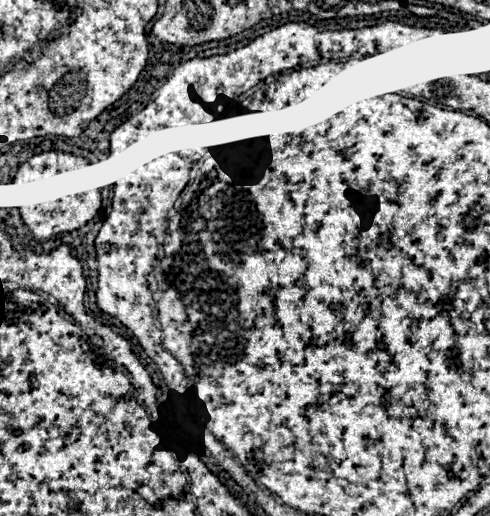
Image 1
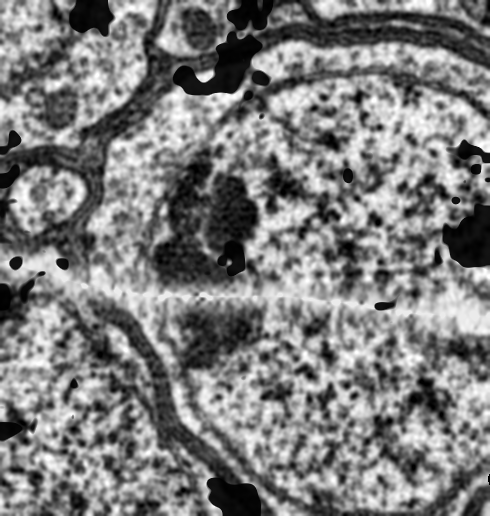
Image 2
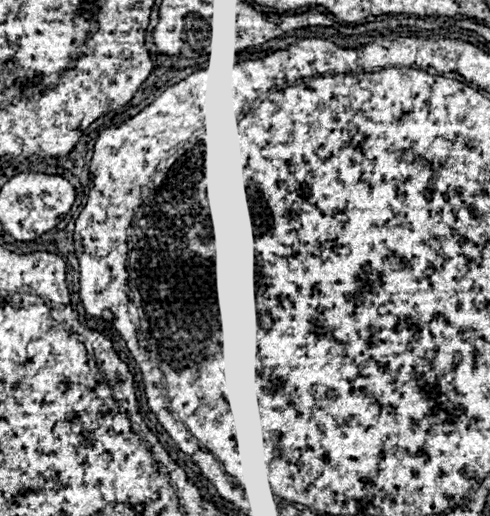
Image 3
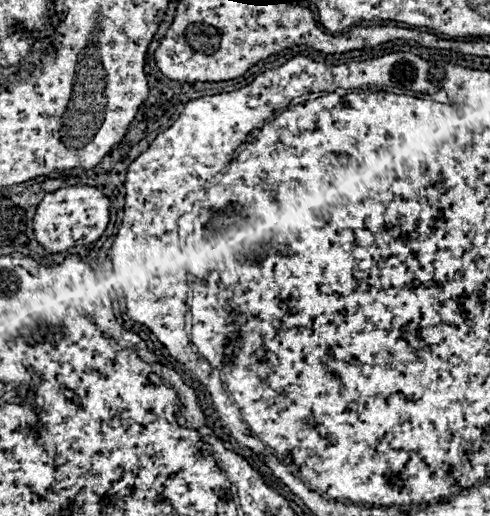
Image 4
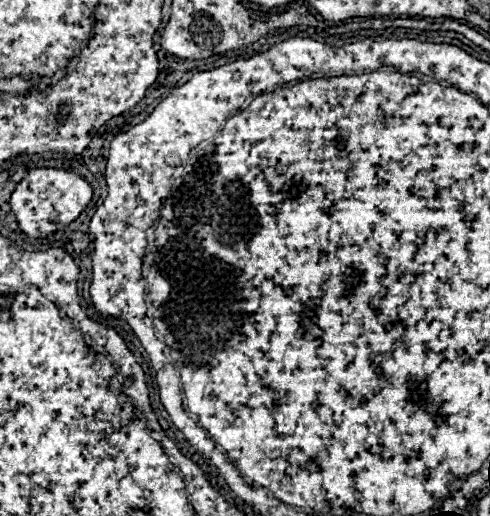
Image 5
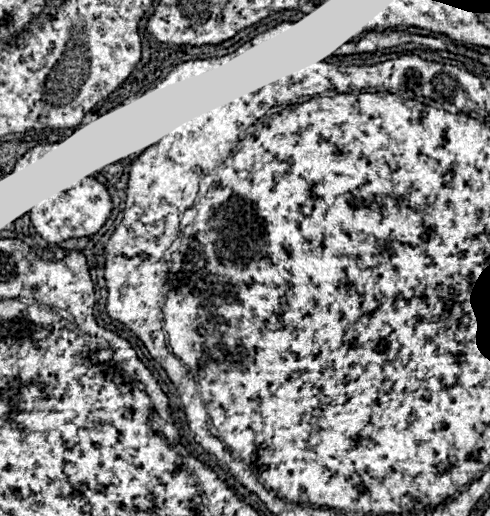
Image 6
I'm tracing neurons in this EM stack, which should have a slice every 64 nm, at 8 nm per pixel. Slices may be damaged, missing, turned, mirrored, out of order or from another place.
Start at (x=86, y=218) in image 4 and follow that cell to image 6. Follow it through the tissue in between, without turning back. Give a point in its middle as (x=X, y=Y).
(x=70, y=207)

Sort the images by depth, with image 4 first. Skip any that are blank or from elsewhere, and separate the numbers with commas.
4, 6, 1, 2, 5, 3

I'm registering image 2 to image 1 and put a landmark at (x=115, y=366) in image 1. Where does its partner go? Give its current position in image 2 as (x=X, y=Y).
(x=118, y=359)

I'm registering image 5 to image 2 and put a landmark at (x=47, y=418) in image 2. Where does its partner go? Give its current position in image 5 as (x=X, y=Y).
(x=41, y=417)

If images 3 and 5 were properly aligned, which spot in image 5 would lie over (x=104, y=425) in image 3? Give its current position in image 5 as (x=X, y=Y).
(x=115, y=425)

